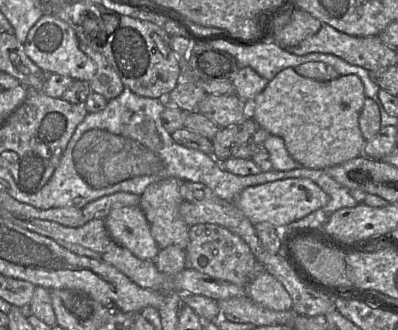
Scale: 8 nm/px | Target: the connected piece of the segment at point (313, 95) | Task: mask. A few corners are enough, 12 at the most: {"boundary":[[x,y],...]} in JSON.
{"boundary":[[286,68],[249,116],[302,167],[363,154],[357,75]]}

